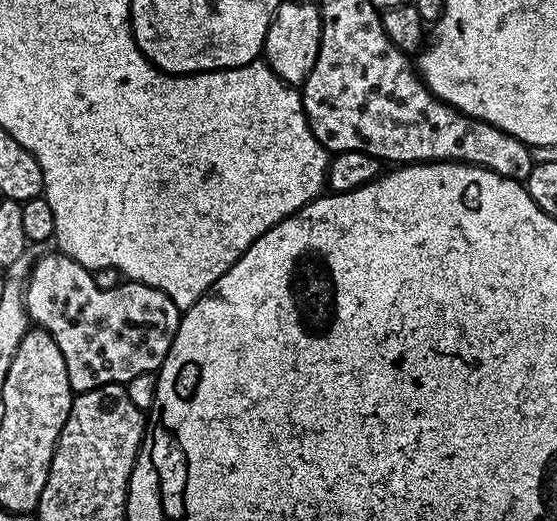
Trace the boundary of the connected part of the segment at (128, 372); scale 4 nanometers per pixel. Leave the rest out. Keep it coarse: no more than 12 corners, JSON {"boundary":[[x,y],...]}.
{"boundary":[[60,253],[25,308],[77,393],[160,371],[182,317]]}

